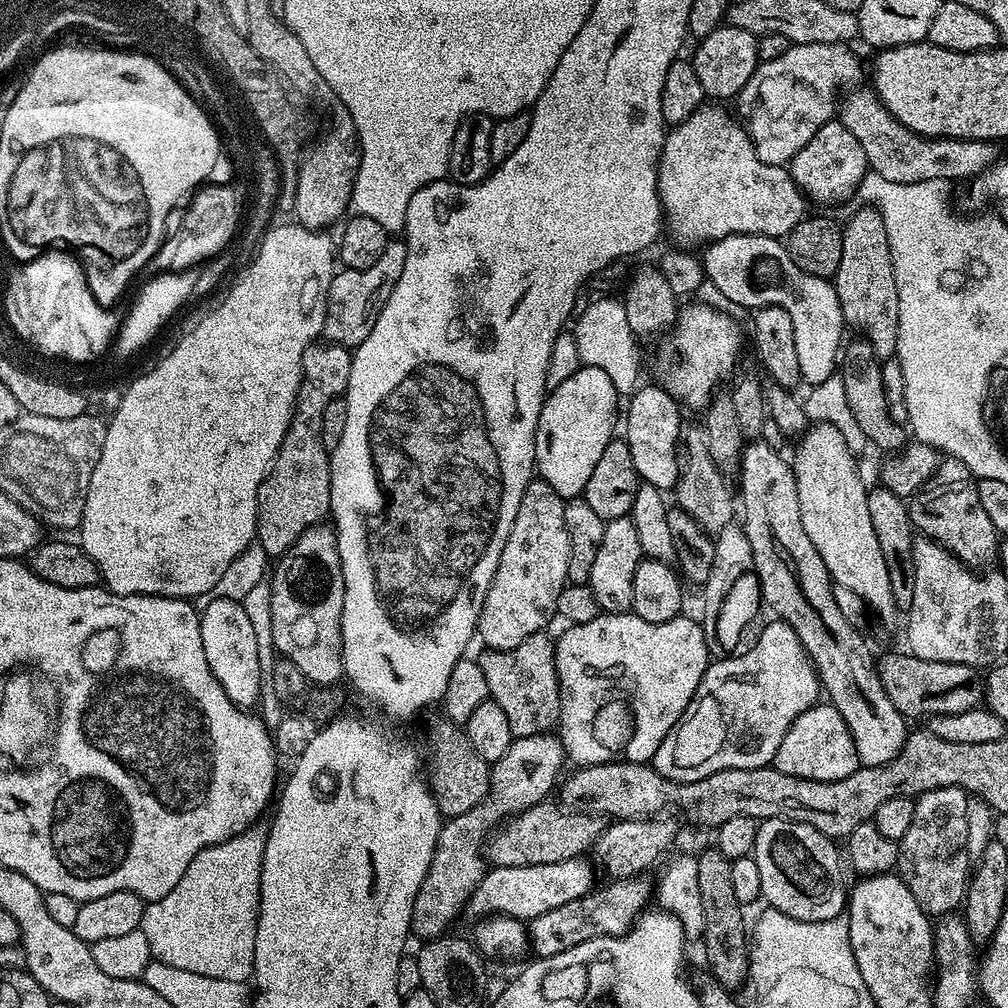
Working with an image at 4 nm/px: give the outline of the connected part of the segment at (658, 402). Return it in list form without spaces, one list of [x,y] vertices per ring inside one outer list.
[[[648,384],[645,388],[637,387],[631,393],[626,439],[641,481],[653,484],[655,488],[661,490],[672,490],[675,489],[676,480],[680,477],[681,457],[678,455],[678,449],[682,444],[682,427],[680,428],[682,410],[676,397],[671,396],[667,388],[656,384]]]

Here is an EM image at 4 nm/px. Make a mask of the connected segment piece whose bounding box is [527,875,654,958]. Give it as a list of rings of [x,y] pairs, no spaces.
[[[638,875],[632,876],[628,880],[615,880],[609,883],[609,888],[597,887],[574,902],[566,902],[566,906],[546,910],[546,914],[534,918],[527,925],[531,951],[536,952],[537,957],[543,958],[562,954],[566,950],[570,950],[574,946],[582,946],[582,942],[590,942],[594,938],[623,936],[633,928],[645,909],[649,907],[648,899],[651,896],[653,899],[654,888],[651,888],[644,879],[643,875]]]

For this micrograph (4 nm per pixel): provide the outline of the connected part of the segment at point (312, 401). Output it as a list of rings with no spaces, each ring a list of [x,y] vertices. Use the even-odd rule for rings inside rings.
[[[313,342],[302,354],[304,376],[296,395],[292,421],[276,460],[258,490],[256,540],[269,558],[278,558],[308,528],[317,527],[330,512],[332,461],[322,442],[322,413],[332,400],[348,391],[352,352],[340,344]]]

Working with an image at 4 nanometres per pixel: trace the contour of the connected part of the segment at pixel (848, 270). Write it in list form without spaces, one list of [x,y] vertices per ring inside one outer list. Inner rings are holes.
[[[875,206],[857,207],[857,212],[842,224],[842,262],[834,277],[836,293],[842,306],[845,325],[857,328],[878,358],[896,354],[900,329],[900,303],[894,266],[890,258],[890,242],[886,242],[886,226]]]

